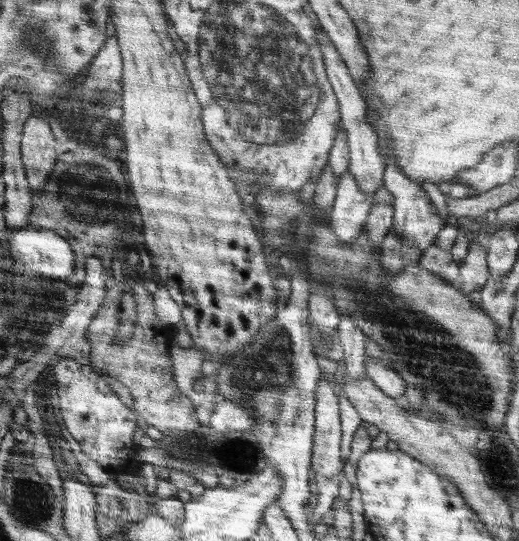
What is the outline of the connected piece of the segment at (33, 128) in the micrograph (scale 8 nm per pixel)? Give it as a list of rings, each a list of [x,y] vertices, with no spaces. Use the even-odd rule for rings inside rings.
[[[28,118],[20,136],[20,153],[30,191],[39,192],[50,178],[57,161],[55,138],[45,120]]]

